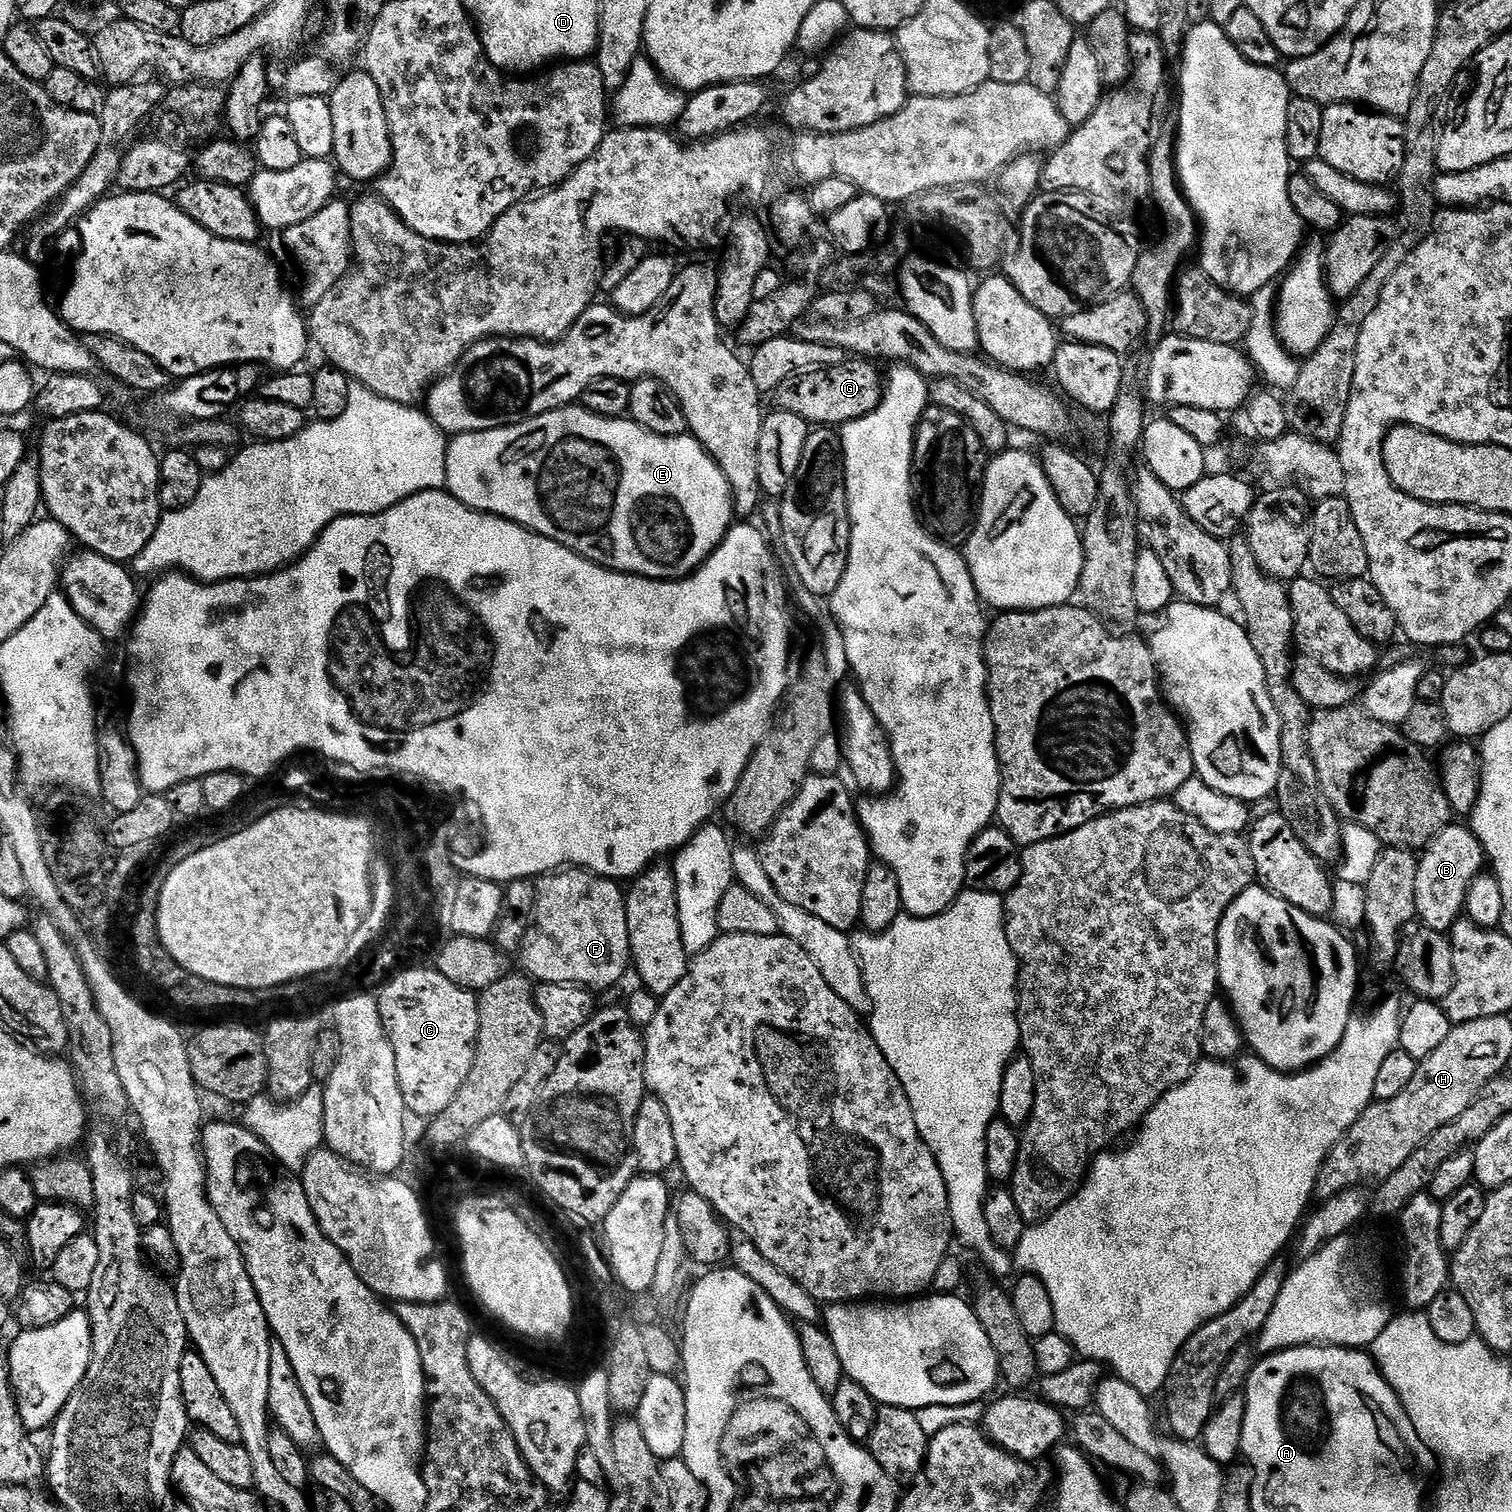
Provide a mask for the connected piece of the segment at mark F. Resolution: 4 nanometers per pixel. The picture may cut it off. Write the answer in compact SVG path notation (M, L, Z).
M575 866L545 875L537 883L532 926L518 953L518 959L524 963L523 971L542 984L575 984L589 990L614 987L623 978L624 971L629 971L632 954L626 926L625 895L625 889L617 881Z

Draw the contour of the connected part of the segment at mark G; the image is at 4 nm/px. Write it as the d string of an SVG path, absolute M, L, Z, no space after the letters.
M848 358L832 368L799 372L786 378L774 393L775 407L782 412L798 414L812 426L843 426L870 414L884 398L885 381L882 372L868 358Z

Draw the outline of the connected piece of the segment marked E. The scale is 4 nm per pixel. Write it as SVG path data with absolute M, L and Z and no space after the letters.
M569 406L541 416L531 416L529 420L512 424L508 428L452 436L448 440L446 454L446 488L466 506L476 508L479 512L489 512L491 516L501 516L504 520L513 520L523 528L550 538L570 551L593 560L595 564L601 564L603 568L609 568L612 572L627 572L630 576L645 576L651 580L682 580L692 575L708 561L708 557L715 552L734 524L732 488L726 482L726 474L717 466L714 457L692 435L659 436L638 426L630 418L599 416L583 406Z

